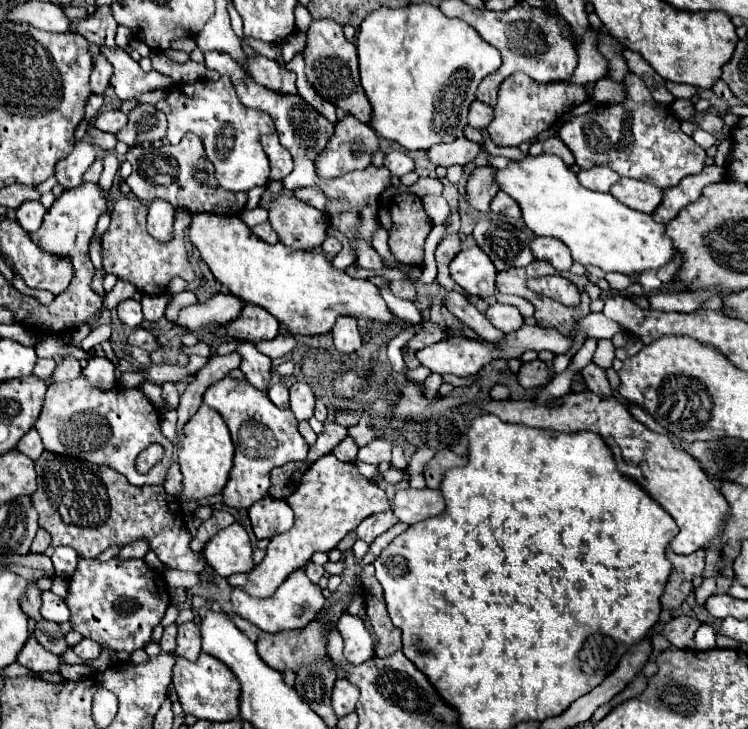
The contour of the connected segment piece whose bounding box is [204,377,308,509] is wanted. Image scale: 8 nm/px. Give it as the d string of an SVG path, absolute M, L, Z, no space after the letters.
M224 377L220 379L216 385L210 385L208 391L204 393L204 403L208 407L212 407L214 411L218 411L222 415L222 419L226 421L228 429L230 429L230 435L232 435L232 441L234 441L234 467L230 471L230 479L222 491L222 497L224 497L224 503L228 507L234 507L234 509L248 509L252 503L260 501L262 497L268 495L268 487L270 487L270 477L268 473L274 469L274 467L280 467L284 463L290 463L290 461L304 461L306 455L308 455L308 445L304 441L304 437L300 435L298 427L296 427L296 417L290 409L278 409L264 391L258 391L254 389L250 383L246 381L236 381L236 379L230 379L230 377Z

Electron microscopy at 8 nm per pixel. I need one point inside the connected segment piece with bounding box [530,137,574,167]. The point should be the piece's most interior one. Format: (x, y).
(553, 145)

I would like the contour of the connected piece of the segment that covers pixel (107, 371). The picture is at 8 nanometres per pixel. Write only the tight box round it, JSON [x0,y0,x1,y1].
[82,357,118,389]

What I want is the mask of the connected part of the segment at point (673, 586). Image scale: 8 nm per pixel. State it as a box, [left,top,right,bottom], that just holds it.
[662,549,704,609]

